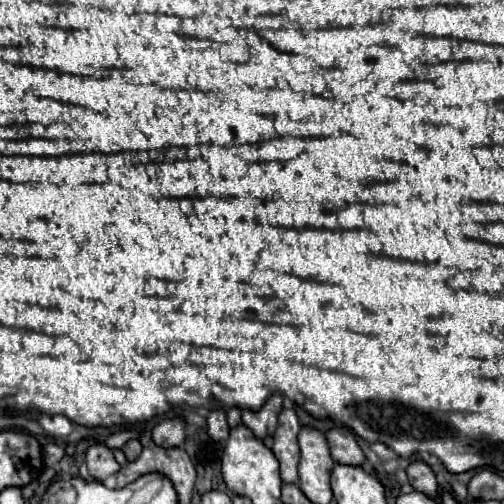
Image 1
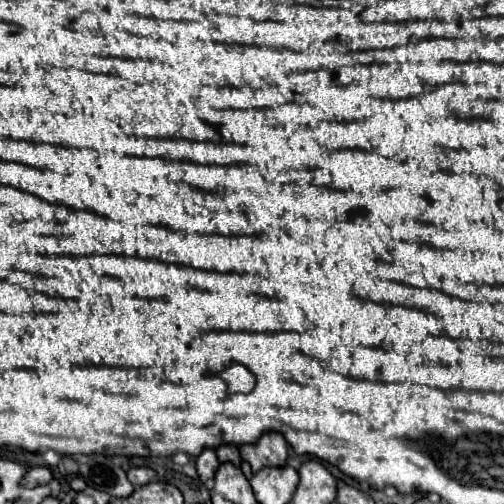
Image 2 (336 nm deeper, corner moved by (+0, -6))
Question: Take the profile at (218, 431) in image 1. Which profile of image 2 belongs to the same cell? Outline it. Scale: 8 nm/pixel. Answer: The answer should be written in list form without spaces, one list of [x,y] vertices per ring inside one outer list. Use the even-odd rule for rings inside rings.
[[[205,449],[205,451],[195,459],[195,465],[197,465],[197,473],[199,473],[201,481],[205,483],[205,481],[213,479],[215,471],[219,469],[219,459],[217,459],[217,455],[215,455],[213,449]]]

